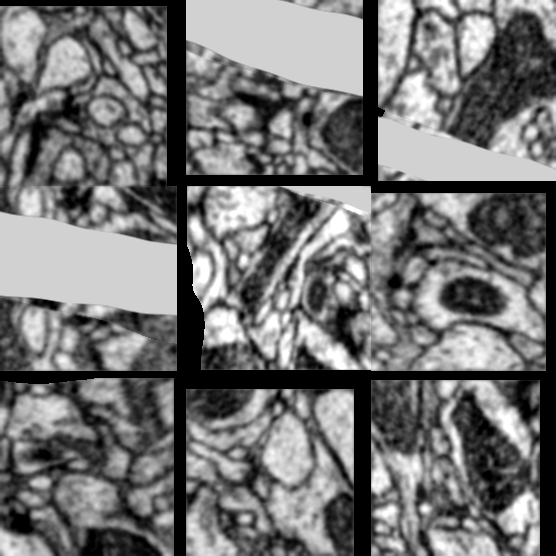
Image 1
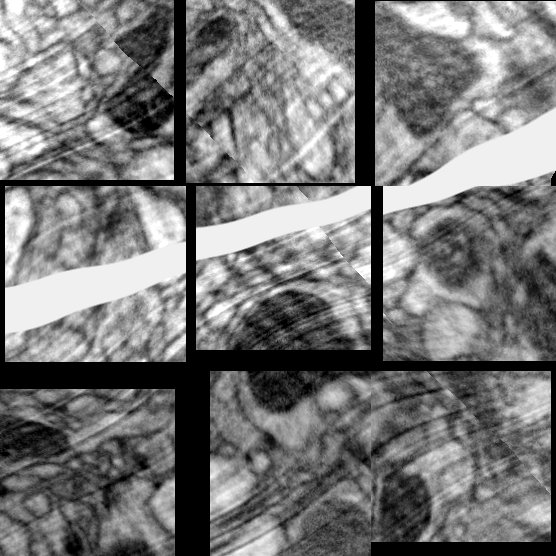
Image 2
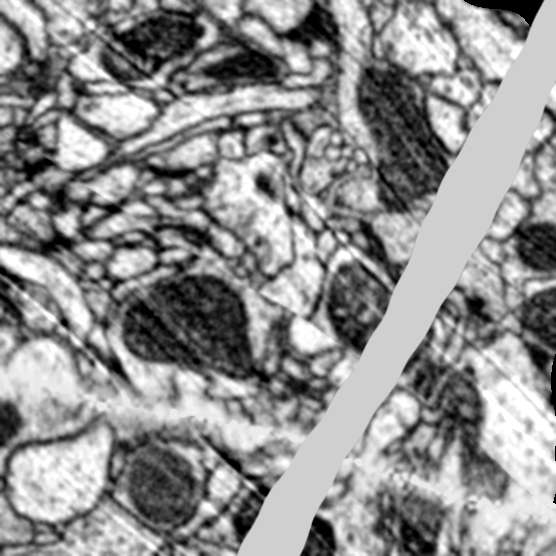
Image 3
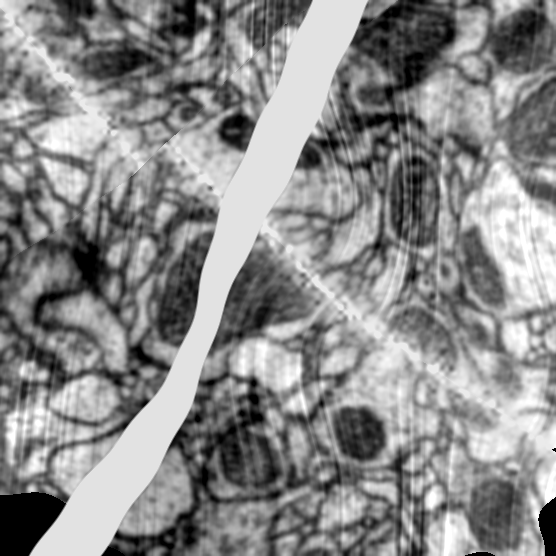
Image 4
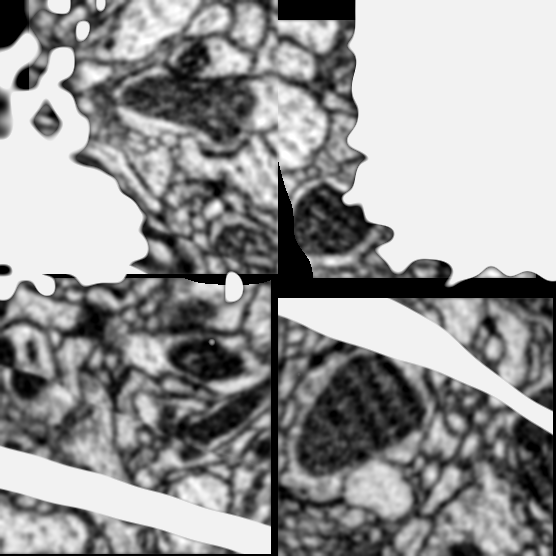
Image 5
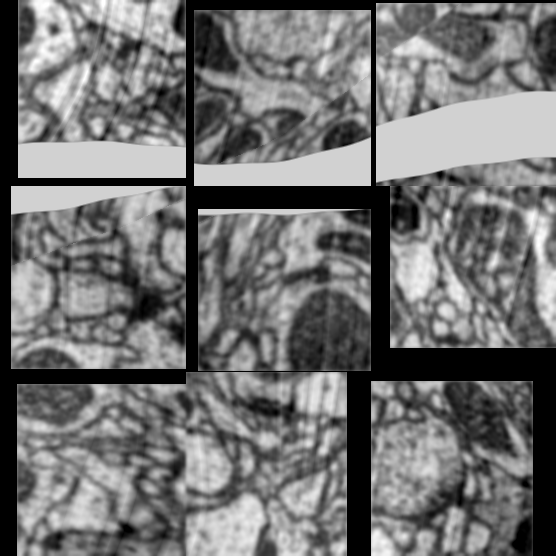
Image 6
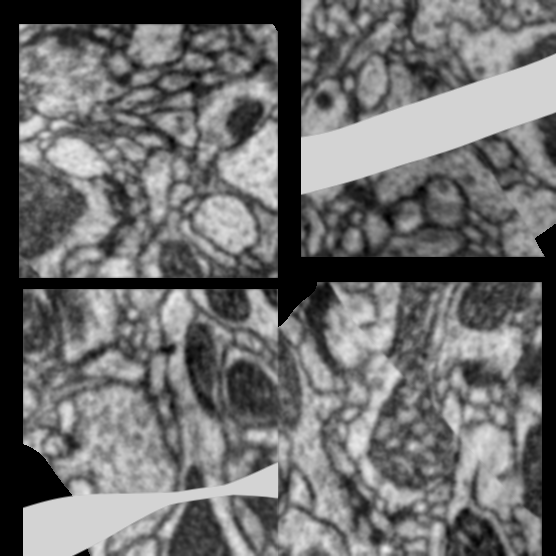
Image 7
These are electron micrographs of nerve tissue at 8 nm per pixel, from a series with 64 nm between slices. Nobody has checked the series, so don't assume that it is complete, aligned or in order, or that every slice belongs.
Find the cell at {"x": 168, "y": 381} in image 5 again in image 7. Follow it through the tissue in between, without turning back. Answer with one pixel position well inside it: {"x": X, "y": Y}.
{"x": 250, "y": 519}

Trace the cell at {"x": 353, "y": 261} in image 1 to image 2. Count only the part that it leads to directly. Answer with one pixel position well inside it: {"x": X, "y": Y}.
{"x": 240, "y": 86}

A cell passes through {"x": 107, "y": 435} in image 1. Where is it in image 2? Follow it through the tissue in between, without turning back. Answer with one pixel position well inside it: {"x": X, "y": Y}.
{"x": 483, "y": 491}

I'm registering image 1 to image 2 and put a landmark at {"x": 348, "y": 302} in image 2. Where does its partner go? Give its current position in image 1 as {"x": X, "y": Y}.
{"x": 320, "y": 3}

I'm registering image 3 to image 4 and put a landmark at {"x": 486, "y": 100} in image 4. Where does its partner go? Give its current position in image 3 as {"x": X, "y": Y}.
{"x": 498, "y": 280}

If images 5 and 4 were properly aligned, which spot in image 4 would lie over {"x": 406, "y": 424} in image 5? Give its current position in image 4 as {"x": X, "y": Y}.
{"x": 293, "y": 312}

